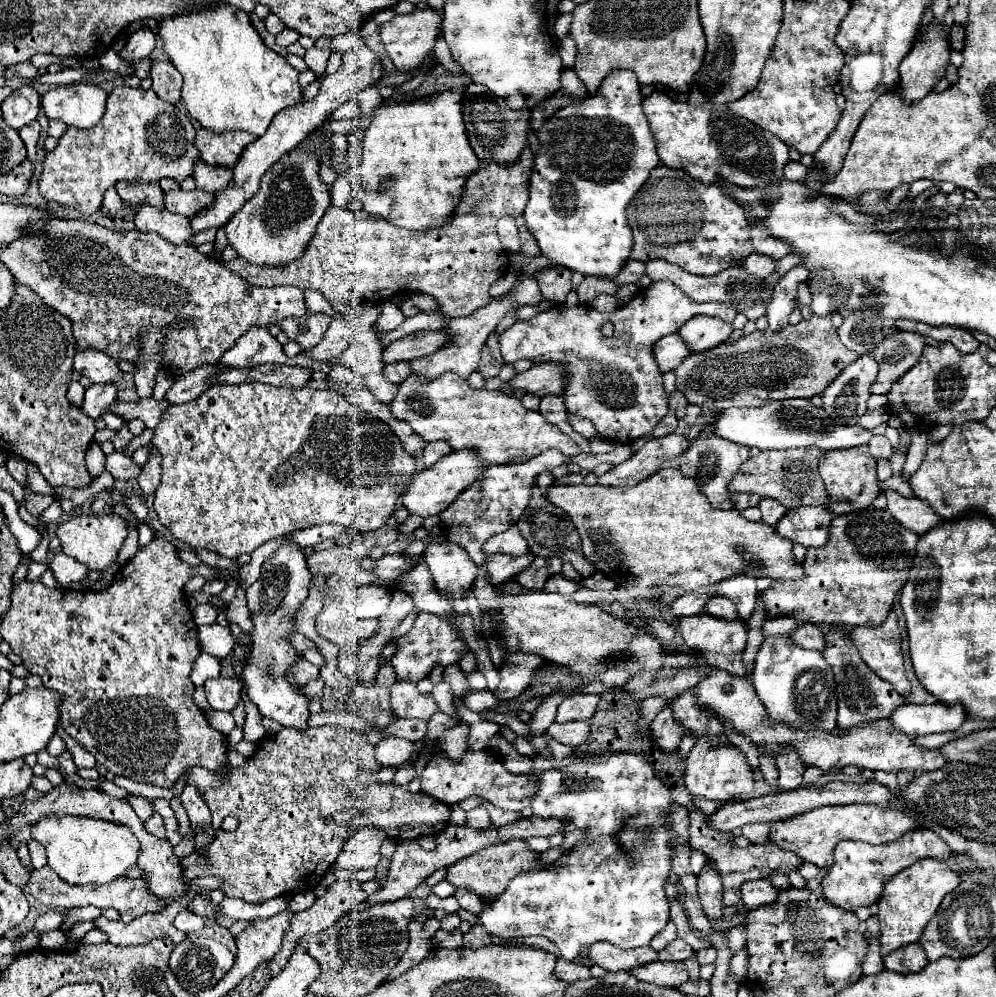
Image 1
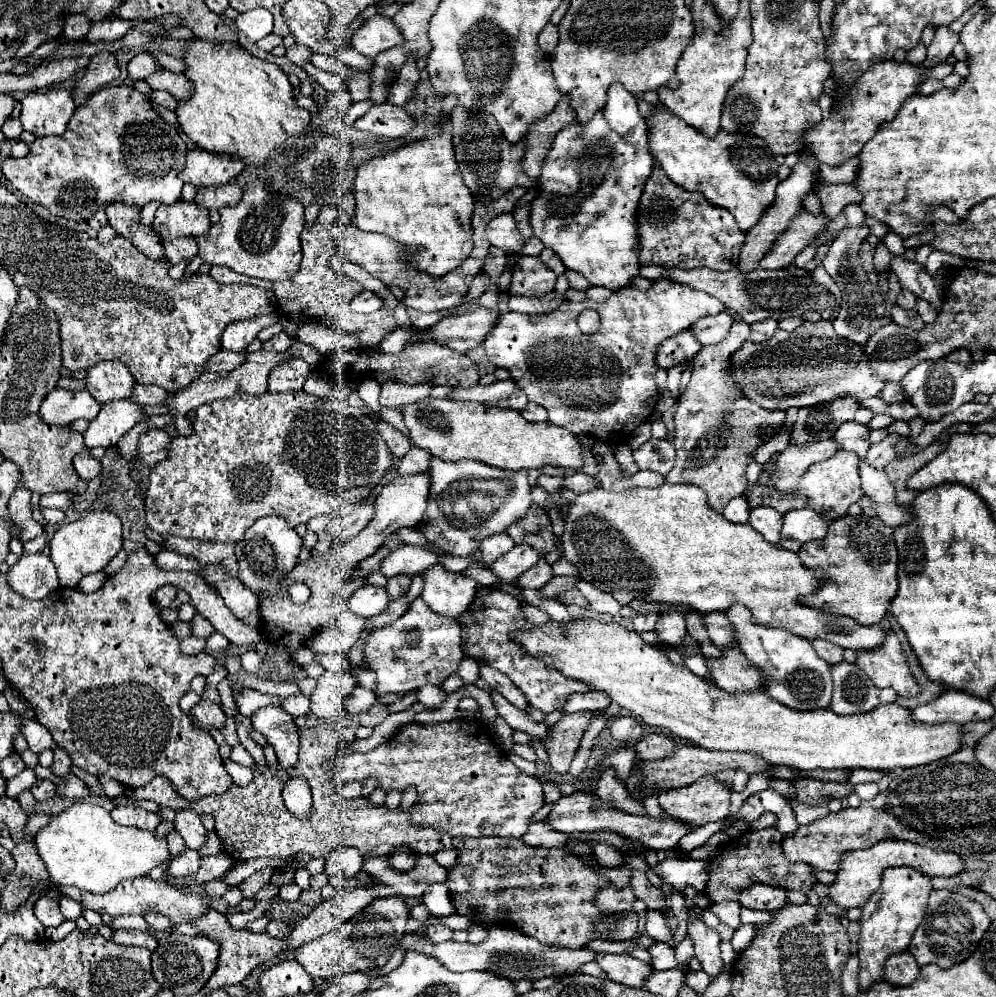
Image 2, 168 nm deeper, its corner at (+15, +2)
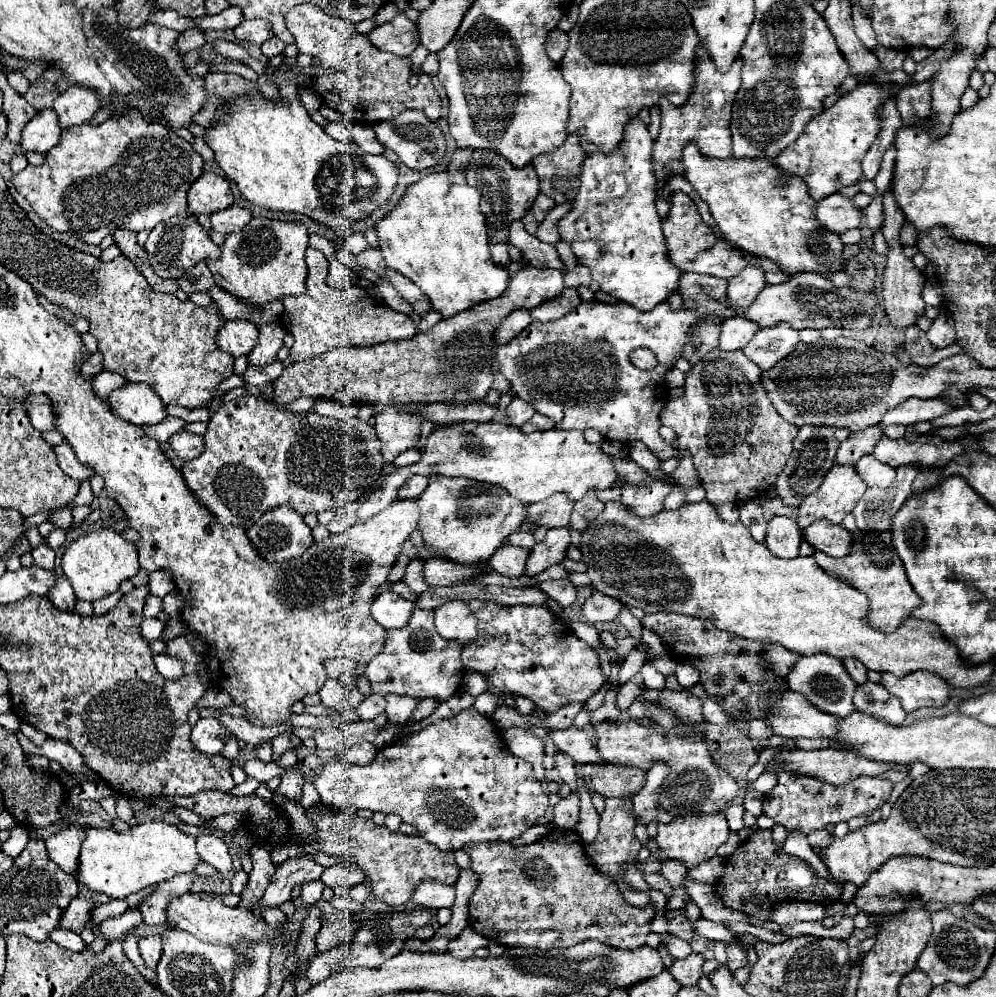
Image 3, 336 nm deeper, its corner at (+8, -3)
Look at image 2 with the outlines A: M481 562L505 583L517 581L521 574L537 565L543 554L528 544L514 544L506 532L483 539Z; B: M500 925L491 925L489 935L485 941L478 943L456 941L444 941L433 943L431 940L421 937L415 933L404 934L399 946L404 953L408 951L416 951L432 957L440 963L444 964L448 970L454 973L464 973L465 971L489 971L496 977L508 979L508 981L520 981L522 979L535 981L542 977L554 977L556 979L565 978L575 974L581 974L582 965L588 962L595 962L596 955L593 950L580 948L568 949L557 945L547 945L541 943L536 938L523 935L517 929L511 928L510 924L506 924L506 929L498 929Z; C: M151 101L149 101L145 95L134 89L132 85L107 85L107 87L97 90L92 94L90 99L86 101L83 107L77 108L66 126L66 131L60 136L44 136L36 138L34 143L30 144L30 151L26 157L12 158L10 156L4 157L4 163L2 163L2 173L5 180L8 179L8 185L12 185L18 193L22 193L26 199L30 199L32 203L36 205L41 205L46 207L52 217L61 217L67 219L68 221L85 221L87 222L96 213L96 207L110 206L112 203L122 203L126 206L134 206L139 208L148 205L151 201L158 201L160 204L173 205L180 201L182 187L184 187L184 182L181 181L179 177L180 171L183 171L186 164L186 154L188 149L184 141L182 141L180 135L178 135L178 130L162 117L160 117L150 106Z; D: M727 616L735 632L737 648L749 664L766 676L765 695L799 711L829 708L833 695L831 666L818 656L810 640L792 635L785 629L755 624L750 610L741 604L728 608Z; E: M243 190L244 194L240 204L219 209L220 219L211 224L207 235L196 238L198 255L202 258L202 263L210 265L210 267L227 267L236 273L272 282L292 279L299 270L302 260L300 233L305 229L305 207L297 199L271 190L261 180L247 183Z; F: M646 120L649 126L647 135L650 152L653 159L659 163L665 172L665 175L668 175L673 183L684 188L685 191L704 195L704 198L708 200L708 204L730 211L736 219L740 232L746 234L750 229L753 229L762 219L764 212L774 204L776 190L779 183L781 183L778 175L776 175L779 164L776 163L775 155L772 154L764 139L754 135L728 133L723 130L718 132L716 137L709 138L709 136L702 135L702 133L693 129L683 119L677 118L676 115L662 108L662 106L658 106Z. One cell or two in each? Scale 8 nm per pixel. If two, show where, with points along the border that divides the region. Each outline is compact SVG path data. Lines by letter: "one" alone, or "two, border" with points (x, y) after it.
A: two, border (515, 546), (501, 554), (489, 567)
B: one
C: one
D: one
E: one
F: one

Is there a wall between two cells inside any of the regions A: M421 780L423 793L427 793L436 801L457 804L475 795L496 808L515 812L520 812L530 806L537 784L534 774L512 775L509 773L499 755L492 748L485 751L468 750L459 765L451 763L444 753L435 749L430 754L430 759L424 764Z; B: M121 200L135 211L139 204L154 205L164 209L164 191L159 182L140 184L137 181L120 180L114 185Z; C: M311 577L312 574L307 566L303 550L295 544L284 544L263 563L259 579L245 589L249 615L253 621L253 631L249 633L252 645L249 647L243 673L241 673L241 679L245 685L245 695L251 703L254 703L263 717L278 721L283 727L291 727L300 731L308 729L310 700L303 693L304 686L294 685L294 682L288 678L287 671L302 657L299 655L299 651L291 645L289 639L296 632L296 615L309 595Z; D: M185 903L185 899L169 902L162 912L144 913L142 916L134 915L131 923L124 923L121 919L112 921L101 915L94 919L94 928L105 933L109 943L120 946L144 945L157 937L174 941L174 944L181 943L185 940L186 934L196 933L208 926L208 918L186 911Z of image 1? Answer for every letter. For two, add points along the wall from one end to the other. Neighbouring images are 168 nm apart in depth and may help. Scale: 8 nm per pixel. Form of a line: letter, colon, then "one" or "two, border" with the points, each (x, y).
A: one
B: one
C: one
D: two, border (185, 911), (182, 911), (172, 923), (185, 934)

